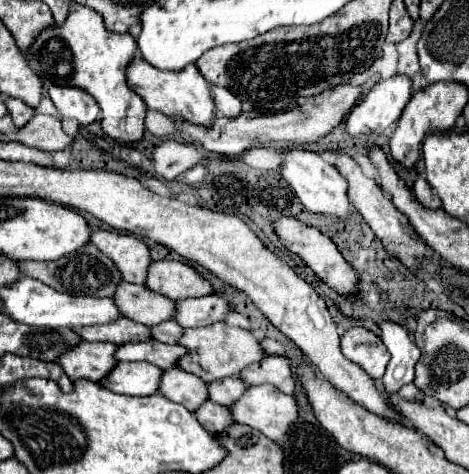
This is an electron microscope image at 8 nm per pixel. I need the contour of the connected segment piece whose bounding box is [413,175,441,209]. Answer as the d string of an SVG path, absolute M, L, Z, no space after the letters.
M417 175L415 185L413 185L413 193L425 207L429 207L429 209L441 207L441 201L433 201L433 189L431 189L431 185L427 185L423 175Z

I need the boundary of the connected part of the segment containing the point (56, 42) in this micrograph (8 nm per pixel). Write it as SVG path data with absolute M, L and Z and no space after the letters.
M69 3L69 15L63 25L51 25L39 33L31 49L25 51L25 59L33 73L53 85L81 87L95 97L103 111L103 131L117 141L139 141L143 137L145 111L143 99L133 93L125 79L125 67L137 51L135 37L131 33L111 33L103 25L103 17L93 9Z

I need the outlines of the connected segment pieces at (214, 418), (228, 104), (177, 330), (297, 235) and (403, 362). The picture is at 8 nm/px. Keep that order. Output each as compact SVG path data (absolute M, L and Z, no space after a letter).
M207 401L205 407L199 407L199 411L195 411L195 415L199 417L199 423L203 423L209 431L215 431L215 433L221 433L223 429L227 429L229 425L235 423L235 421L231 421L229 407L215 405L213 401Z
M211 87L213 93L213 101L215 101L215 109L219 115L223 117L237 117L241 113L241 101L223 87Z
M163 321L155 327L151 327L151 333L153 333L153 339L161 341L161 343L169 343L169 345L175 345L179 343L179 337L183 335L183 327L177 323L177 321Z
M281 217L275 221L275 231L279 235L279 239L283 241L283 245L291 251L297 253L315 273L321 281L325 281L329 287L333 287L335 291L343 293L343 295L351 295L355 293L355 283L357 283L357 273L349 267L349 263L343 259L343 255L339 253L339 249L335 247L335 243L323 235L319 229L303 225L301 221L293 219L293 217Z
M381 321L381 341L391 353L391 361L383 375L383 387L387 393L399 391L403 385L413 381L413 367L421 355L417 345L411 341L409 331L391 321Z

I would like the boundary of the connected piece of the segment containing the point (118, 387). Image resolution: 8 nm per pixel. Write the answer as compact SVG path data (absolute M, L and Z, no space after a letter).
M117 363L101 381L103 387L121 395L153 395L159 391L163 371L151 363Z

